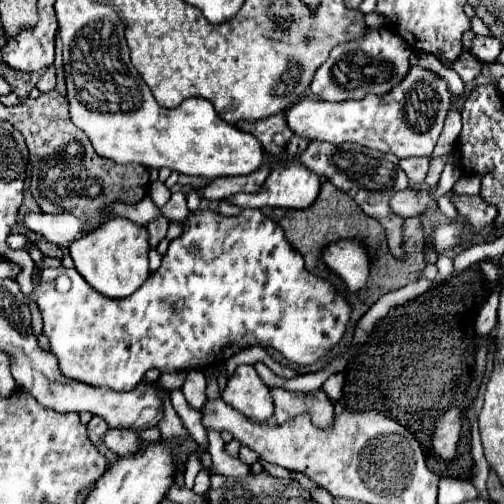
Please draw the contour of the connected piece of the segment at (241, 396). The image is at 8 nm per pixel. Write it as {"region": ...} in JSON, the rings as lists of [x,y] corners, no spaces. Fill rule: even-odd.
{"region":[[[252,365],[236,367],[222,391],[222,399],[256,423],[266,423],[274,415],[270,387],[260,379]]]}

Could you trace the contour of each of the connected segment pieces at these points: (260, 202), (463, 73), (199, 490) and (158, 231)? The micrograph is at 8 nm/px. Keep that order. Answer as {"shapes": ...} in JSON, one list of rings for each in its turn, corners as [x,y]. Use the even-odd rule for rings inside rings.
{"shapes":[[[[300,163],[272,167],[272,173],[256,193],[232,197],[230,201],[238,207],[286,207],[286,209],[308,209],[320,193],[320,179]]],[[[464,51],[464,53],[458,57],[458,61],[454,61],[452,65],[444,65],[444,67],[456,71],[456,73],[464,79],[464,83],[470,83],[470,81],[480,73],[480,63],[474,61],[474,57],[472,57],[468,51]]],[[[200,471],[198,473],[198,477],[196,477],[196,483],[194,483],[194,487],[192,487],[192,491],[196,493],[196,495],[202,495],[202,493],[206,493],[210,489],[210,475],[208,475],[208,471]]],[[[160,215],[160,217],[156,217],[150,225],[148,225],[148,233],[150,233],[150,245],[152,247],[156,247],[158,245],[158,241],[166,235],[166,231],[168,231],[168,219],[164,217],[164,215]]]]}

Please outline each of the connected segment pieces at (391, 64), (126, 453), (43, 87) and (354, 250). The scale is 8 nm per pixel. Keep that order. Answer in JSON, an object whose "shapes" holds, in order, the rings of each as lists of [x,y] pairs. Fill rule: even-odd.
{"shapes":[[[[368,29],[368,35],[360,41],[352,41],[352,43],[344,43],[338,45],[336,49],[332,49],[330,57],[326,59],[326,63],[320,65],[320,69],[316,71],[312,83],[310,83],[310,91],[322,99],[322,101],[346,101],[346,99],[362,99],[368,93],[380,95],[380,93],[388,93],[394,85],[398,85],[410,63],[408,45],[404,45],[404,39],[396,33],[390,33],[388,29]],[[336,71],[344,71],[344,87],[340,87],[332,73]]],[[[108,429],[108,433],[104,435],[104,443],[118,457],[134,457],[144,449],[140,435],[136,431],[124,431],[124,429]]],[[[50,65],[46,71],[44,71],[44,75],[38,79],[38,89],[40,91],[44,91],[44,93],[48,93],[48,91],[52,91],[54,89],[54,85],[56,85],[56,69],[54,69],[54,65]]],[[[338,241],[324,251],[326,265],[342,277],[348,291],[358,291],[366,285],[368,277],[368,257],[360,243]]]]}

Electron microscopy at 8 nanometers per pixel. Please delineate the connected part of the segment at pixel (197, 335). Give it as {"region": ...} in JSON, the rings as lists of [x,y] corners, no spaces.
{"region":[[[200,209],[200,211],[190,213],[184,231],[176,239],[170,241],[168,251],[162,255],[162,265],[156,271],[152,271],[150,277],[146,279],[146,283],[126,299],[110,299],[110,297],[100,295],[94,287],[90,287],[86,283],[86,279],[76,269],[66,269],[66,267],[44,269],[44,271],[40,271],[40,275],[42,275],[42,283],[40,283],[40,287],[34,289],[34,301],[42,311],[44,333],[50,339],[50,351],[58,357],[60,371],[66,377],[76,379],[80,383],[94,385],[94,387],[108,387],[118,393],[134,389],[144,379],[144,373],[150,369],[158,369],[160,373],[178,373],[178,371],[190,371],[190,369],[204,371],[208,367],[226,363],[230,357],[234,357],[238,351],[242,351],[246,347],[274,349],[280,355],[284,355],[290,365],[310,367],[310,365],[318,363],[322,357],[326,357],[334,347],[338,347],[338,343],[342,341],[342,337],[346,333],[346,325],[348,325],[350,313],[352,313],[352,303],[346,299],[346,295],[342,291],[338,291],[330,281],[314,277],[304,267],[304,259],[300,257],[300,253],[296,253],[296,249],[292,249],[292,245],[284,239],[284,231],[280,229],[280,225],[276,225],[260,209],[242,209],[240,215],[236,215],[236,217],[226,217],[212,209]]]}

